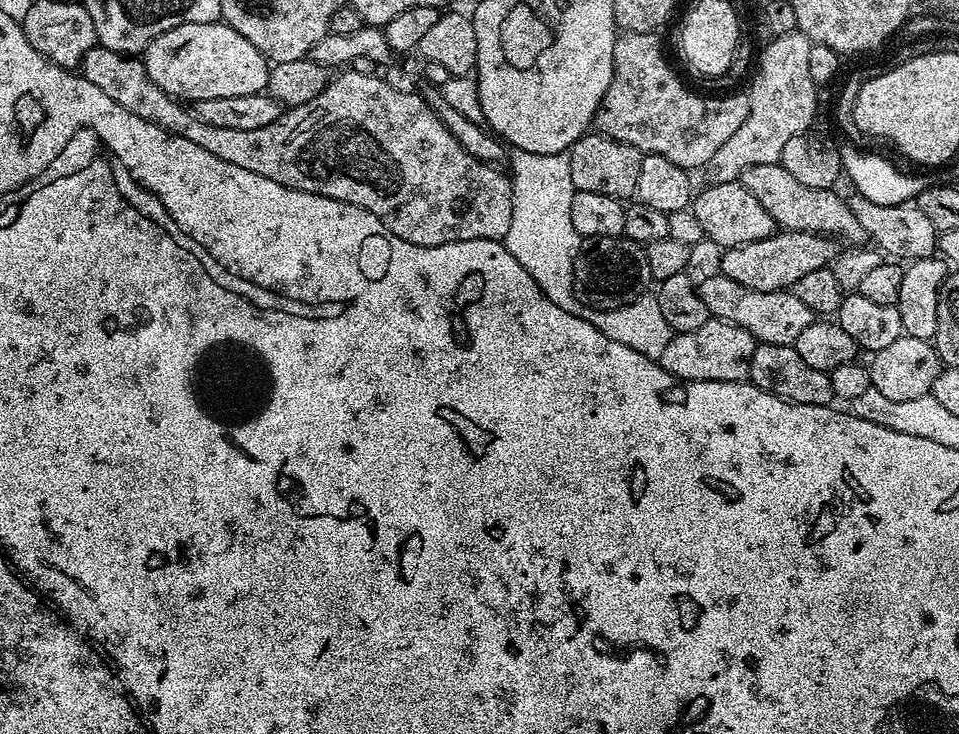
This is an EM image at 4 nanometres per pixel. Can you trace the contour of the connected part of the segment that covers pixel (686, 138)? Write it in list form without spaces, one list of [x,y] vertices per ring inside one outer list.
[[[625,32],[616,37],[614,74],[596,111],[594,128],[601,136],[626,142],[639,152],[661,156],[674,166],[695,170],[711,165],[714,154],[738,131],[750,114],[743,91],[733,96],[699,96],[676,77],[664,57],[664,44],[656,32]]]

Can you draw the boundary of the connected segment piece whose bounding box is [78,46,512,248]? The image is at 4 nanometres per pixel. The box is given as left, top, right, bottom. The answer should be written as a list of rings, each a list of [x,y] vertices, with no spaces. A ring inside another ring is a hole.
[[[97,46],[88,51],[86,58],[82,58],[78,71],[81,76],[86,78],[86,82],[94,82],[94,86],[98,86],[98,90],[102,90],[102,94],[114,98],[114,102],[118,102],[118,106],[130,110],[130,114],[138,114],[138,118],[146,118],[146,122],[154,122],[154,126],[158,126],[169,136],[186,138],[190,142],[194,142],[194,146],[202,146],[202,150],[210,150],[210,154],[222,158],[222,162],[242,166],[242,170],[251,170],[254,174],[262,174],[262,178],[282,182],[282,186],[287,188],[322,194],[326,198],[334,198],[338,202],[346,202],[350,206],[364,208],[370,214],[374,214],[374,218],[378,218],[378,222],[382,222],[382,226],[386,226],[386,230],[390,230],[392,236],[402,238],[414,246],[433,248],[434,246],[450,244],[453,240],[503,241],[506,230],[510,230],[510,218],[512,217],[511,179],[505,173],[503,176],[497,165],[482,162],[478,158],[474,158],[474,154],[464,150],[462,142],[458,142],[458,138],[454,138],[454,134],[440,121],[438,114],[434,114],[434,110],[419,91],[403,92],[402,90],[394,90],[394,86],[390,86],[385,82],[383,75],[375,74],[372,76],[370,74],[354,73],[351,70],[341,71],[329,79],[326,90],[322,90],[322,94],[318,94],[318,98],[310,98],[310,102],[306,102],[302,106],[281,111],[280,117],[274,122],[270,122],[270,126],[262,126],[262,130],[229,130],[219,126],[206,126],[206,122],[198,119],[181,101],[170,94],[166,94],[162,90],[162,86],[154,86],[154,82],[146,74],[143,59],[137,58],[135,55],[115,52],[109,48]]]

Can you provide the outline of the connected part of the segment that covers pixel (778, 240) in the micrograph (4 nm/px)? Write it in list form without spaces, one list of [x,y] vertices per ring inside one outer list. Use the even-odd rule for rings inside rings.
[[[773,231],[772,235],[758,242],[746,242],[742,246],[725,248],[719,253],[719,275],[734,278],[741,286],[763,292],[783,292],[791,289],[806,274],[827,268],[836,257],[838,244],[835,239],[818,236],[814,232]]]

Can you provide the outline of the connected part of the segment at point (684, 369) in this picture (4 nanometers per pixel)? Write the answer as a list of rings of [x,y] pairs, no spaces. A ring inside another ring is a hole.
[[[710,318],[698,330],[677,332],[658,357],[658,363],[678,380],[698,382],[738,382],[748,380],[750,358],[757,340],[742,326],[734,326],[725,320]]]

